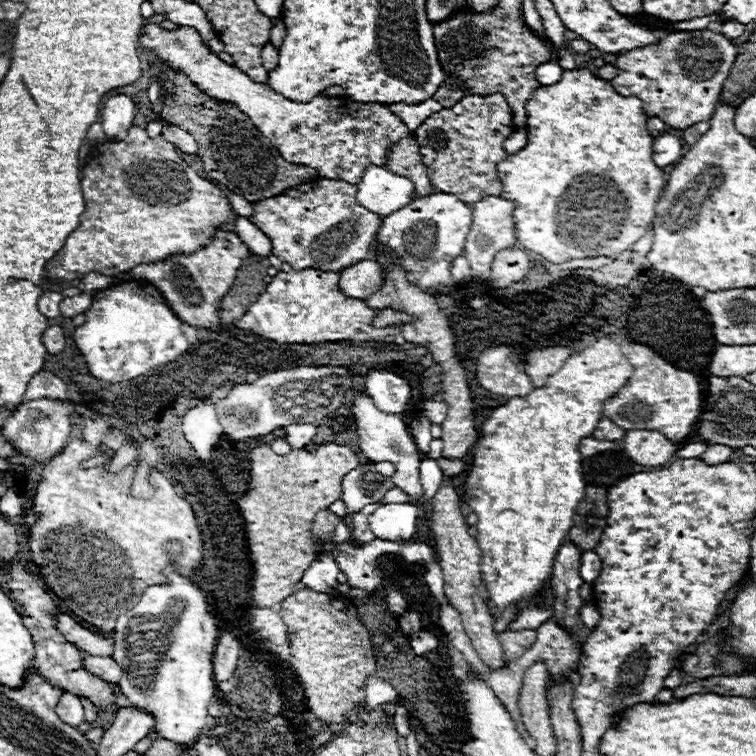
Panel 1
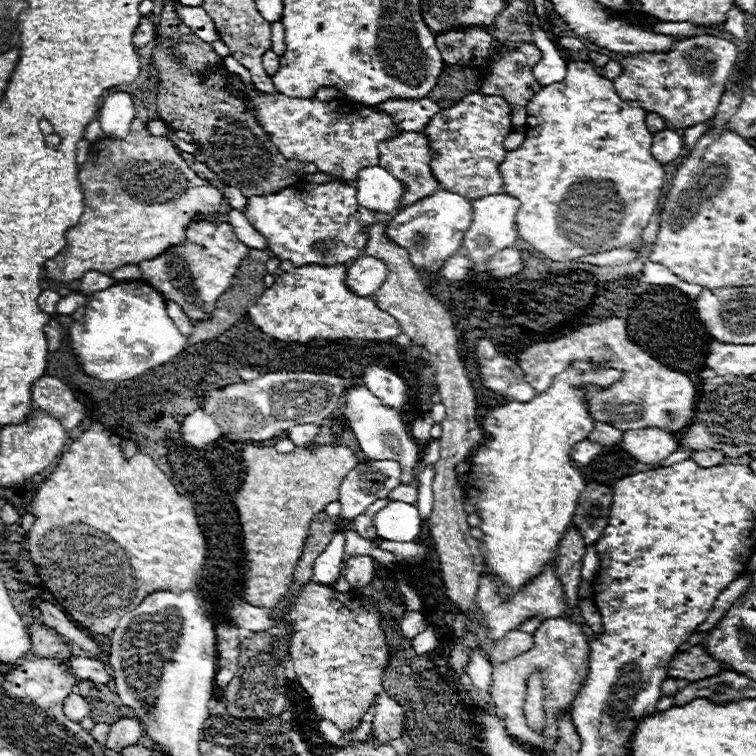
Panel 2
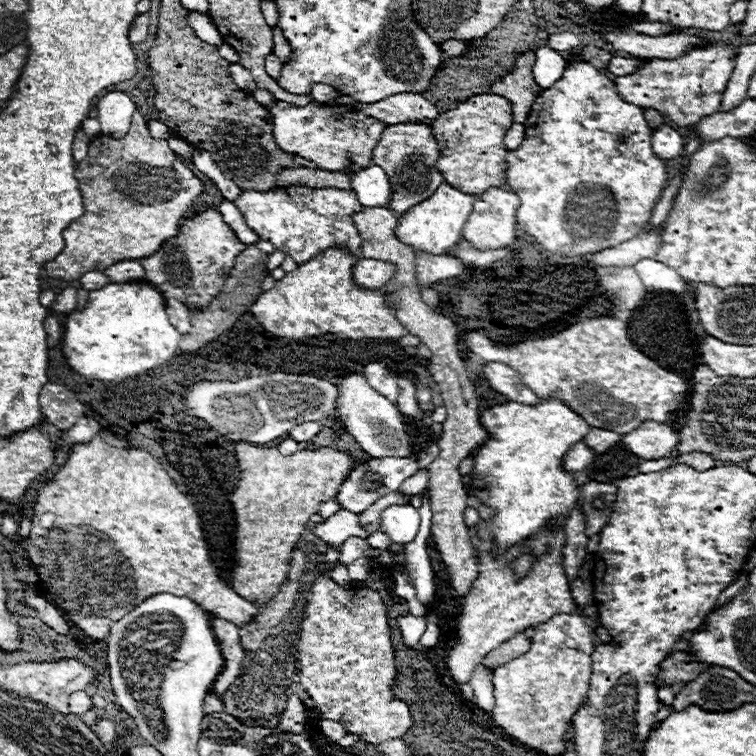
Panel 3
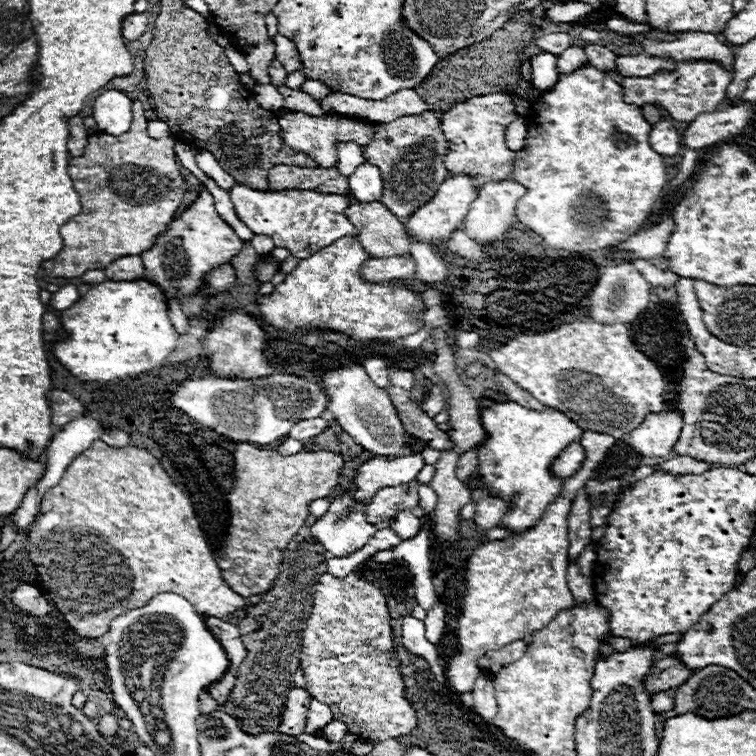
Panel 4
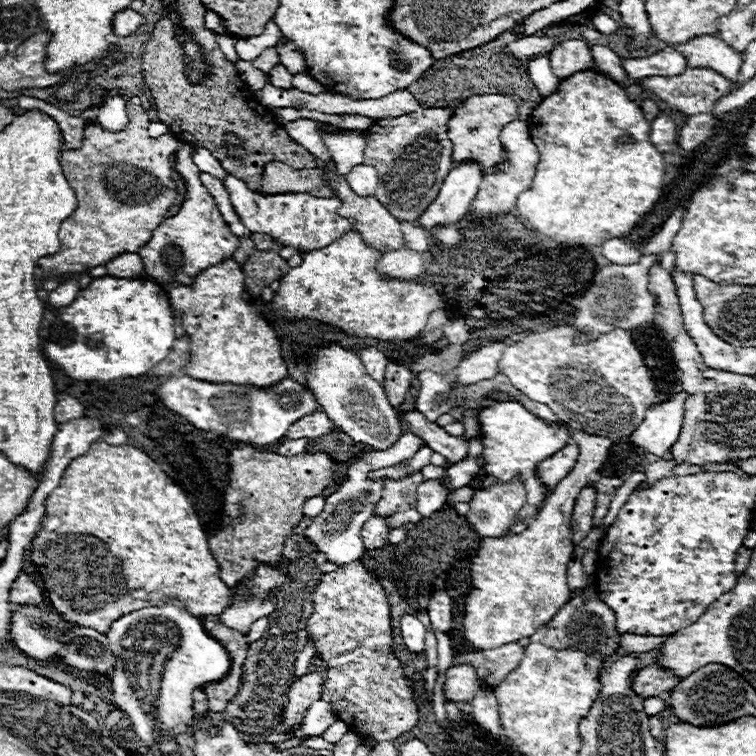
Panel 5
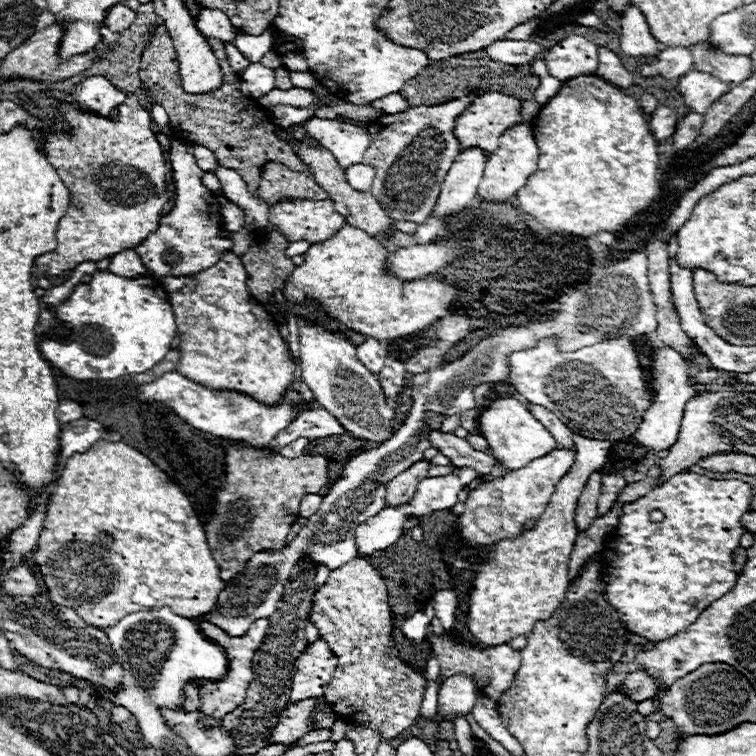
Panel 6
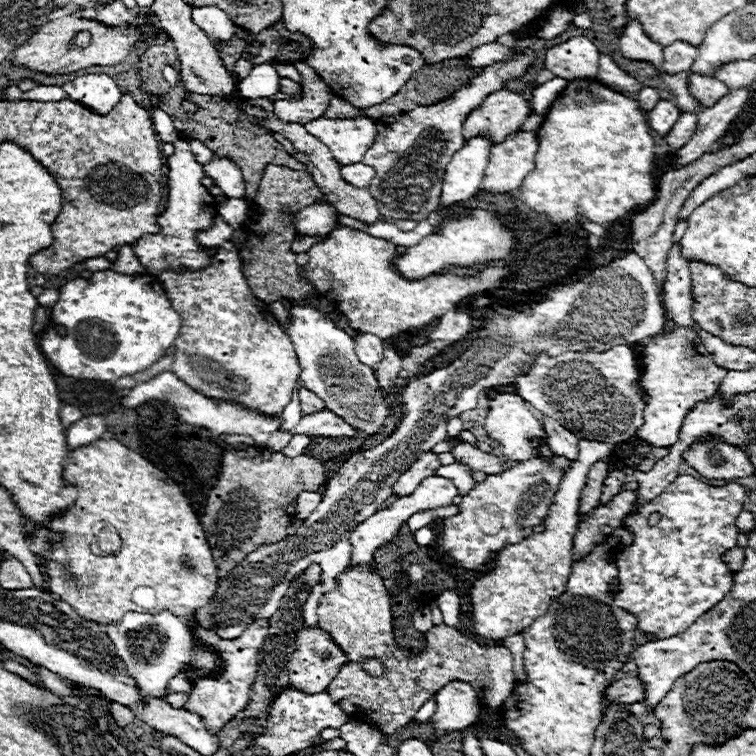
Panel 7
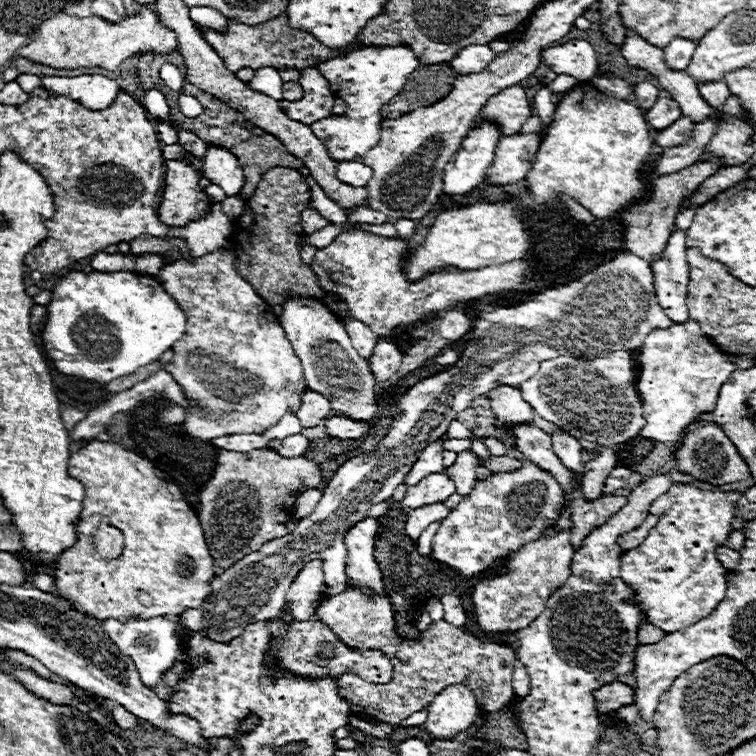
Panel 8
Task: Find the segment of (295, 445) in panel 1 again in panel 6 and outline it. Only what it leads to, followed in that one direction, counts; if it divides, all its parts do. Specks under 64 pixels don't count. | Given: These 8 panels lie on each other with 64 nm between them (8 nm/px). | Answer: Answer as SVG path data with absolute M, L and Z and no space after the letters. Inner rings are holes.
M314 408L314 410L304 410L286 430L282 430L280 434L274 436L274 440L270 442L270 448L274 452L278 452L280 448L284 448L286 444L294 442L294 438L324 438L324 436L340 436L346 434L346 428L324 408Z

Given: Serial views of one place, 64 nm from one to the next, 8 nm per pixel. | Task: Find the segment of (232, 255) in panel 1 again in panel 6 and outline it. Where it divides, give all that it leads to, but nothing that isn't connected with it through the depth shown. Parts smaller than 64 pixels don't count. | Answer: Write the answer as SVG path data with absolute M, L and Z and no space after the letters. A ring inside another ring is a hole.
M174 140L168 158L170 158L172 178L174 178L174 186L176 186L174 208L170 210L170 214L160 219L160 228L134 248L136 254L140 256L142 264L146 266L148 274L156 280L160 280L164 276L196 274L200 270L214 266L226 250L232 250L230 238L218 238L218 230L220 230L218 198L214 194L210 194L210 190L202 184L204 170L200 170L194 160L192 144Z

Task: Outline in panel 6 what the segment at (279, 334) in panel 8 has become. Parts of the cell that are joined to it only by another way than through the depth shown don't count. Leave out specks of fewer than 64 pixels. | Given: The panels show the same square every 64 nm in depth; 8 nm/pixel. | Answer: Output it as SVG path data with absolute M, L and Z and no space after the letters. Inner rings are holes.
M224 252L212 268L198 274L186 278L166 276L162 286L178 318L178 374L210 390L248 394L266 406L278 404L284 398L296 372L294 356L268 310L248 294L246 272L234 252Z

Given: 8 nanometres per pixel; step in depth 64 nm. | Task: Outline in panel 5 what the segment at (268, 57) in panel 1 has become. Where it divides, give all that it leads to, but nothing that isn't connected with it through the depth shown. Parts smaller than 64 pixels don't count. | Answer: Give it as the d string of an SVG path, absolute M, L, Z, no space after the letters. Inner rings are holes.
M274 66L274 70L270 70L270 84L276 88L292 88L292 74L282 66Z

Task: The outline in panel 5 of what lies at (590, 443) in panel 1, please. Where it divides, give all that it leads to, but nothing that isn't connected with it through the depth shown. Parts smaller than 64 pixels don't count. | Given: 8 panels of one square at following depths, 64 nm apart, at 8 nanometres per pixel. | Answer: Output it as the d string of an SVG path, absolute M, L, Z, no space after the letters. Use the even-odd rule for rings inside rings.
M568 444L562 450L558 450L556 454L552 454L550 458L546 458L544 462L540 462L536 468L540 482L552 492L556 488L556 484L574 468L578 454L580 454L578 446Z

